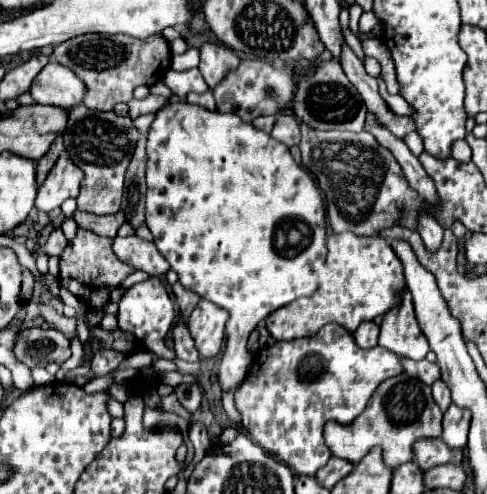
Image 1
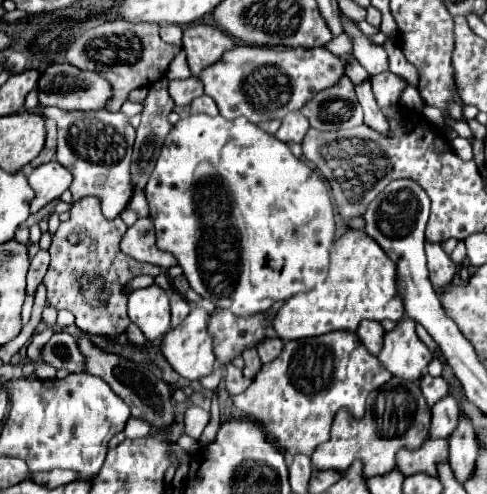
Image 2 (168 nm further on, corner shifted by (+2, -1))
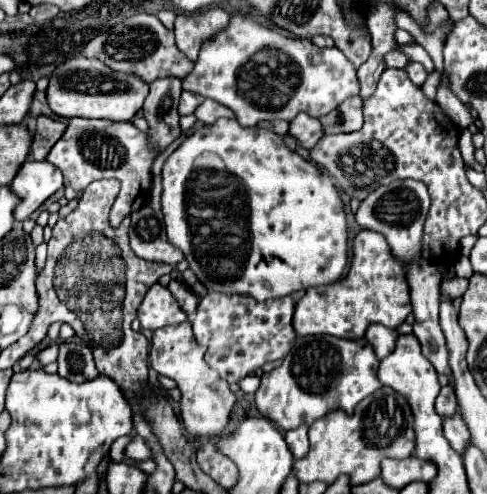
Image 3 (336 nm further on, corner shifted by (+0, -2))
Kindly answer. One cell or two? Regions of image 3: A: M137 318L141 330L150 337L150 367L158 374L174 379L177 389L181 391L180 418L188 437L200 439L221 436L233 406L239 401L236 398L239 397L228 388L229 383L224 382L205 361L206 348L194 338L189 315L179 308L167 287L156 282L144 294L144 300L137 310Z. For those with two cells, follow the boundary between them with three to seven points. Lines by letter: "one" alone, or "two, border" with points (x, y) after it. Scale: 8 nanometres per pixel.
A: two, border (188, 320), (155, 328), (148, 333)

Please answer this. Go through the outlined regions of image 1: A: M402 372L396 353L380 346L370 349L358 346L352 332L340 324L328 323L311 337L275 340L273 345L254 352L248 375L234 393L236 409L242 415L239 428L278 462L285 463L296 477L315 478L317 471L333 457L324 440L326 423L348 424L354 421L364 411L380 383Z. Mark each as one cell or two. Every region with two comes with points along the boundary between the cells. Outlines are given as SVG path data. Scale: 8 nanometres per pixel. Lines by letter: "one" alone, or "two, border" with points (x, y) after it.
A: one

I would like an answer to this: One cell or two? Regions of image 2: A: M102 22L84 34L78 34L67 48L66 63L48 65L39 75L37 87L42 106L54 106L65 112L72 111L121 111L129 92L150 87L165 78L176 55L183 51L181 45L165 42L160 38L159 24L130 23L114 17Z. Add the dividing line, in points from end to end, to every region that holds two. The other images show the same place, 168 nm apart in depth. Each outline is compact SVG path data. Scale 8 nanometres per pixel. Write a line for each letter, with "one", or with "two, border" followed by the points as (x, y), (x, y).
A: two, border (67, 61), (81, 69), (97, 72), (109, 82), (112, 92), (106, 104), (107, 109)

